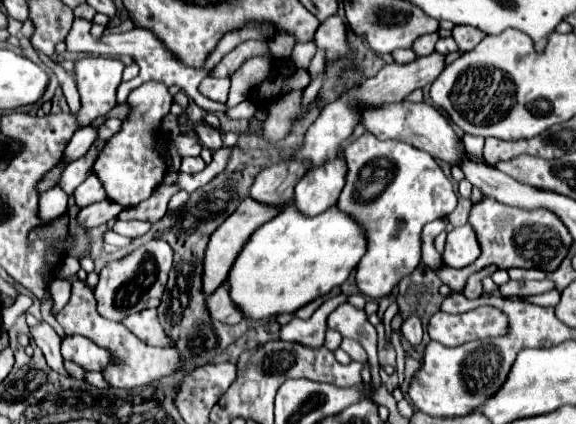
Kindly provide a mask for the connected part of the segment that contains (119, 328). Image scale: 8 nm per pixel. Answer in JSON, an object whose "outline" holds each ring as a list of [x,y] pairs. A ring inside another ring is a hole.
{"outline":[[[73,280],[71,284],[73,284],[71,298],[65,304],[65,308],[57,314],[57,322],[63,326],[67,336],[81,334],[81,336],[89,338],[91,342],[95,342],[97,346],[105,346],[107,350],[113,350],[113,354],[117,354],[117,358],[121,358],[121,362],[117,366],[109,366],[109,370],[103,372],[103,376],[107,378],[107,382],[113,388],[129,388],[131,390],[137,386],[147,386],[147,384],[153,384],[153,382],[157,382],[165,376],[171,376],[183,368],[181,352],[177,348],[149,346],[149,344],[141,342],[133,332],[129,332],[123,324],[109,322],[107,318],[101,318],[97,312],[93,290],[87,288],[87,284],[83,280]]]}

